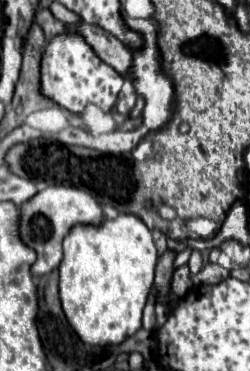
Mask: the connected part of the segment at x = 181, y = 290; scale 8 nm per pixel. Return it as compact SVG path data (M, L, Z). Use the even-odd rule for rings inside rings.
M182 266L182 268L178 268L178 270L174 272L172 290L174 290L174 294L176 294L178 298L182 298L182 296L186 296L186 294L188 294L188 290L190 290L190 288L192 288L190 272L188 272L188 268L186 268L186 266Z

